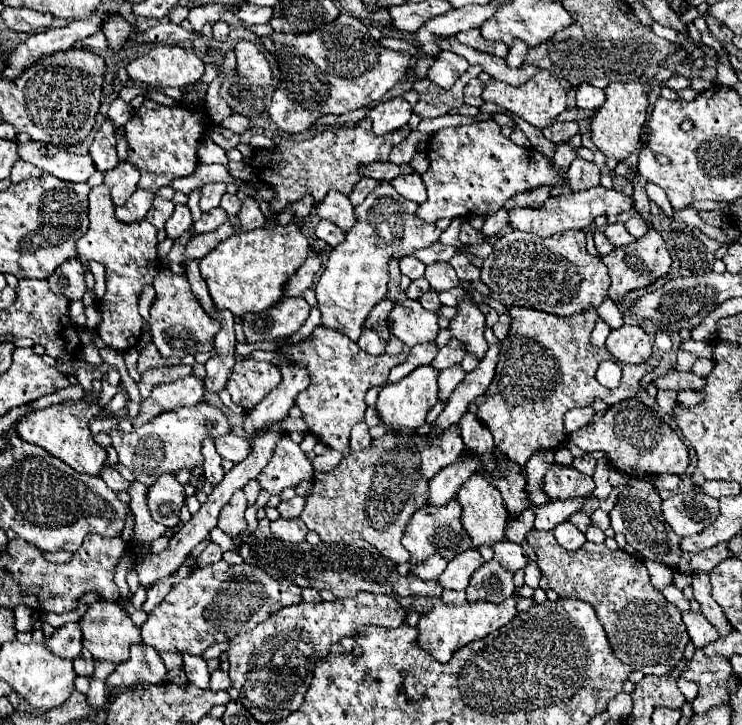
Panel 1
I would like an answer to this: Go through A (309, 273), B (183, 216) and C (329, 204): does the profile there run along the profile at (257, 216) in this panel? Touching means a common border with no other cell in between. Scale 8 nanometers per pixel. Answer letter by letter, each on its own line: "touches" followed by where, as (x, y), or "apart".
A: apart
B: apart
C: apart

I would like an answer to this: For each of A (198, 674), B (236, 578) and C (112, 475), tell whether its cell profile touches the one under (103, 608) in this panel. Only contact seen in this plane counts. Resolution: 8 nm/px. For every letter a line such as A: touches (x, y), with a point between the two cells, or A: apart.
A: apart
B: touches (140, 634)
C: apart

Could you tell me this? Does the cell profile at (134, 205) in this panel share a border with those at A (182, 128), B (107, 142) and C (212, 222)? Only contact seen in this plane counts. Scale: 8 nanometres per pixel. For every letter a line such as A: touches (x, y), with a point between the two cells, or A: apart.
A: touches (146, 189)
B: apart
C: apart

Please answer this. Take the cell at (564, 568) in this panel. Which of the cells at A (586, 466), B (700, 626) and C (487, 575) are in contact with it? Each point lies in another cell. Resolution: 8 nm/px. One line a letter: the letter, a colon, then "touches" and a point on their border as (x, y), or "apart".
A: apart
B: touches (685, 628)
C: apart

